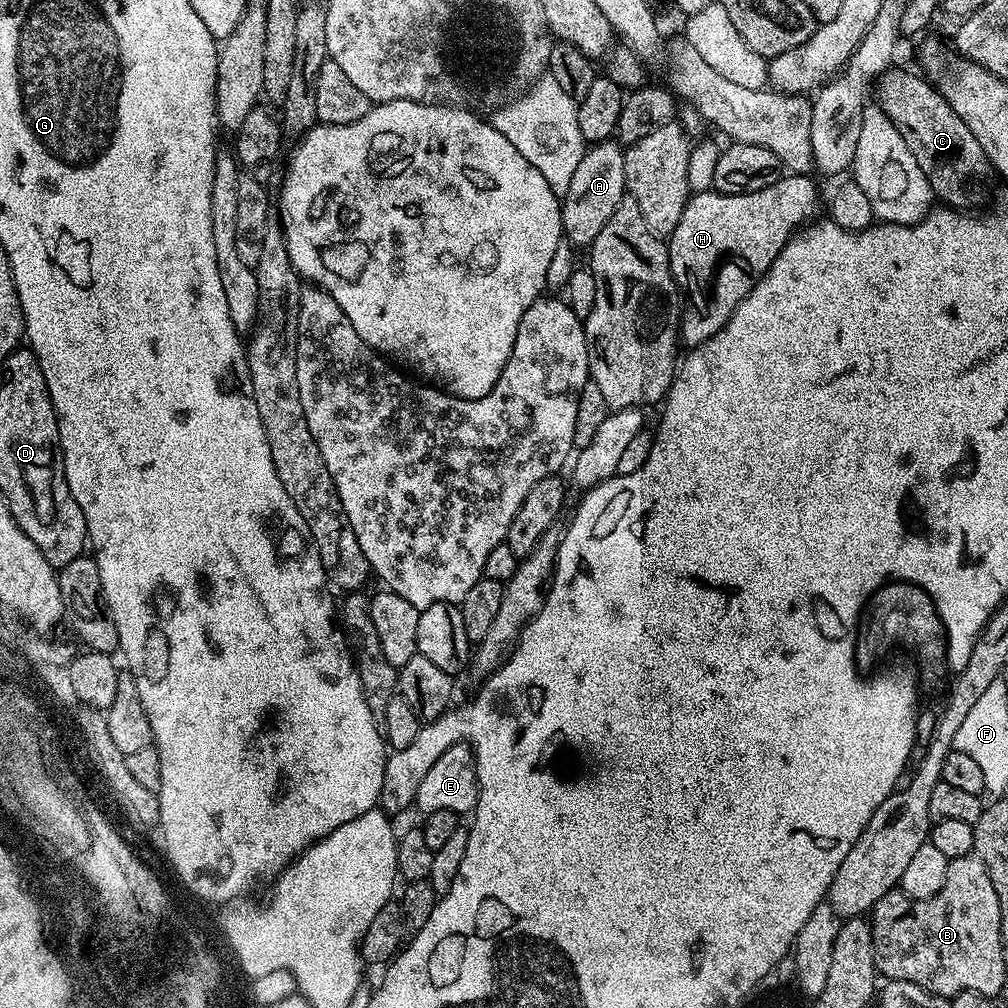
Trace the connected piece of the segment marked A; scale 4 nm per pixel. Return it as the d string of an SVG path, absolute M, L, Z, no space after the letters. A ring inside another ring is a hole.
M609 138L603 143L593 143L585 151L582 162L578 162L578 170L574 170L570 186L562 193L560 205L562 232L573 245L591 246L602 226L610 222L610 214L614 214L626 199L624 153L625 149L615 139Z

